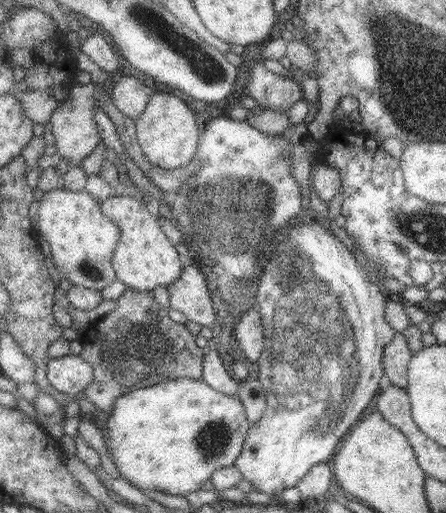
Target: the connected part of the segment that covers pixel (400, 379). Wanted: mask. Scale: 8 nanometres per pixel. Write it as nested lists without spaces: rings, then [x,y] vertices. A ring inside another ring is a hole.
[[[396,332],[395,337],[385,346],[383,353],[384,373],[389,376],[393,385],[407,389],[408,365],[412,358],[407,341],[402,333]]]

